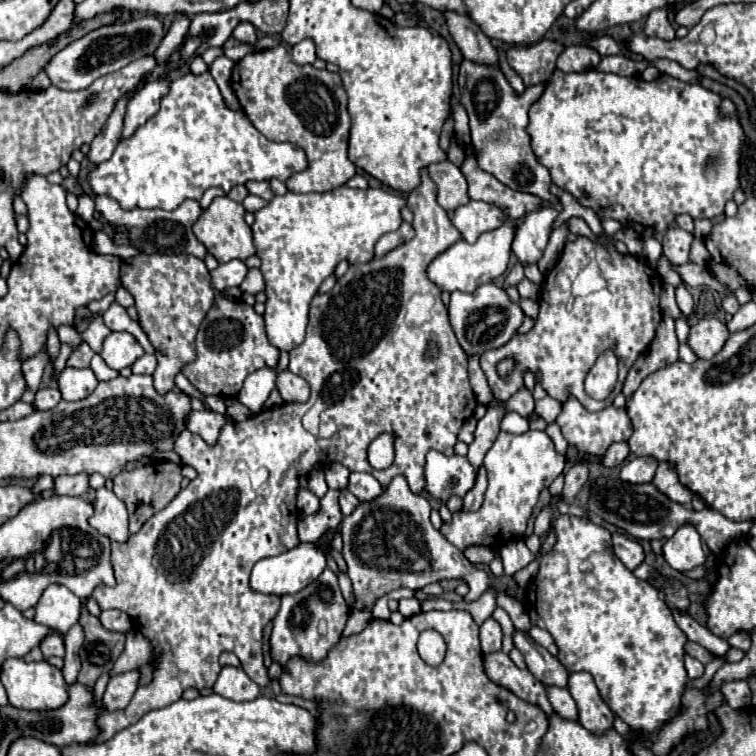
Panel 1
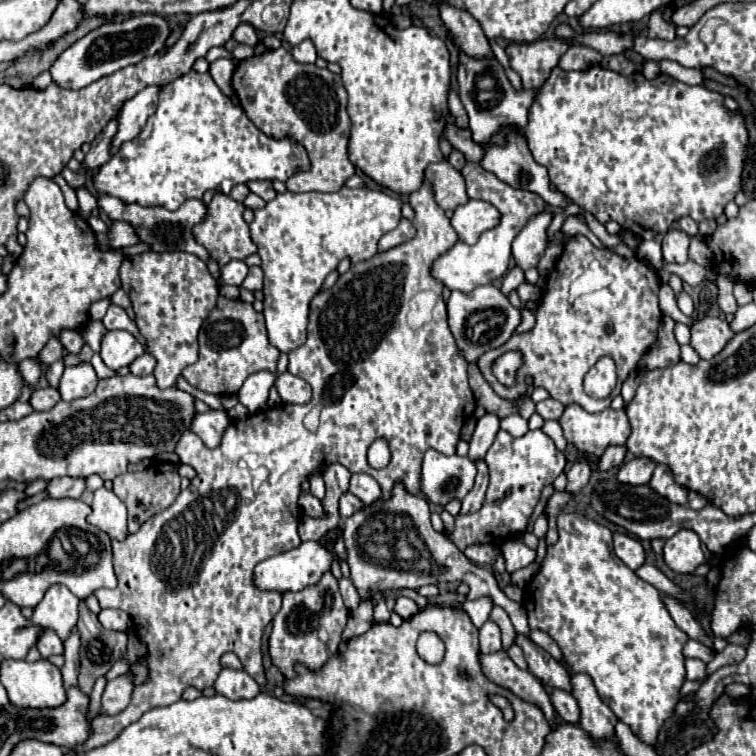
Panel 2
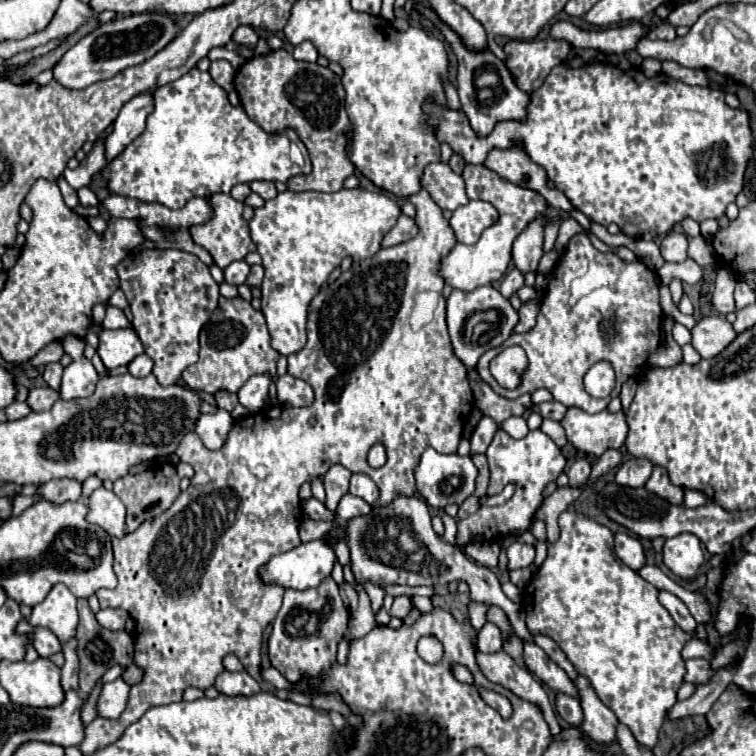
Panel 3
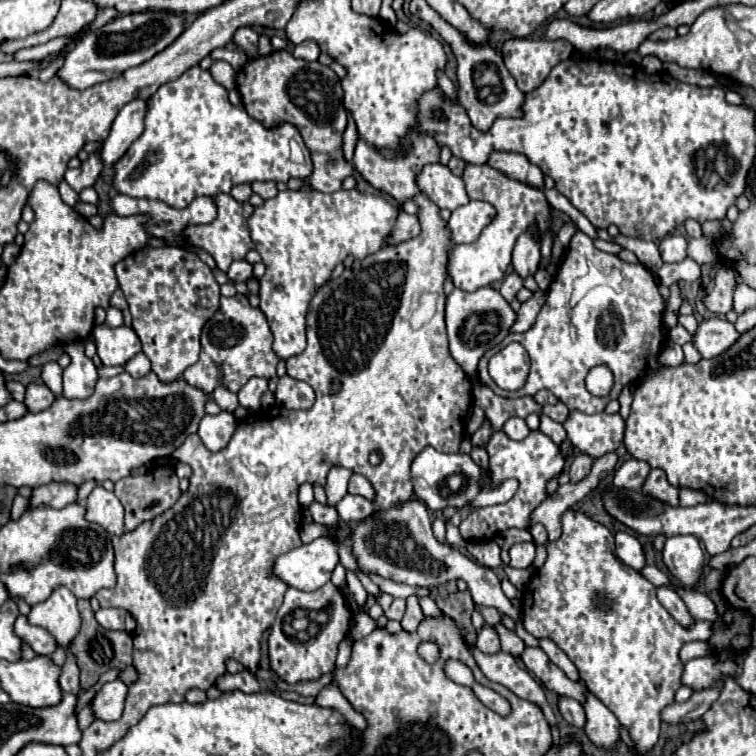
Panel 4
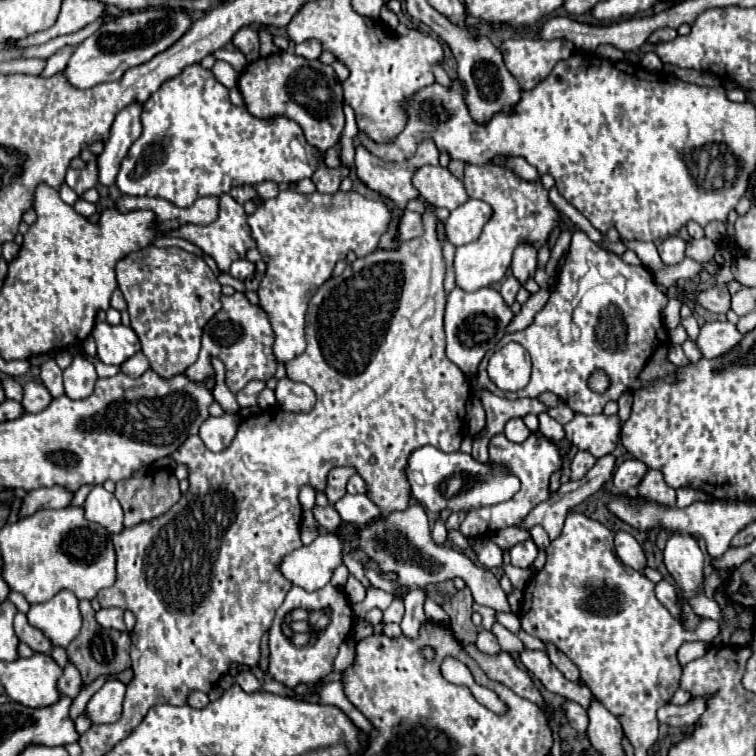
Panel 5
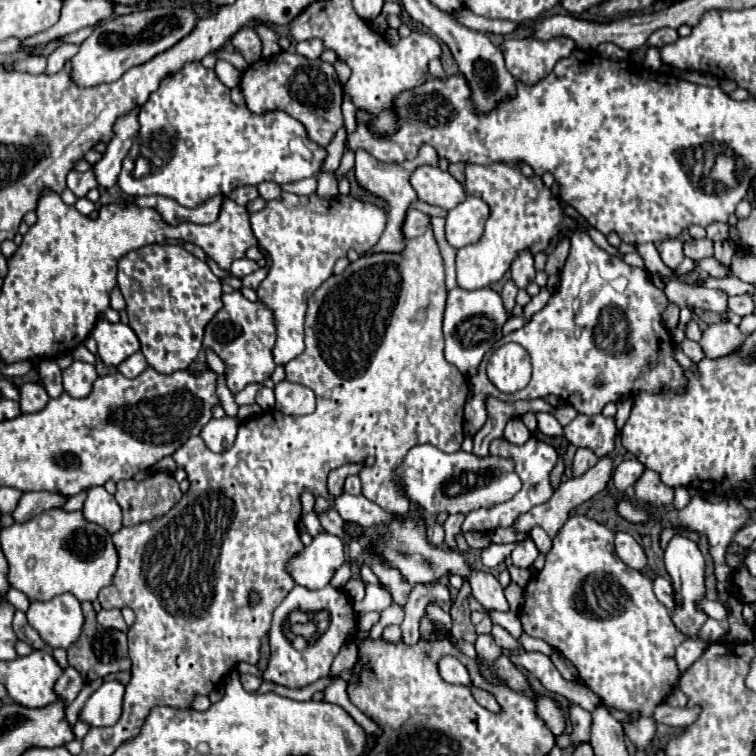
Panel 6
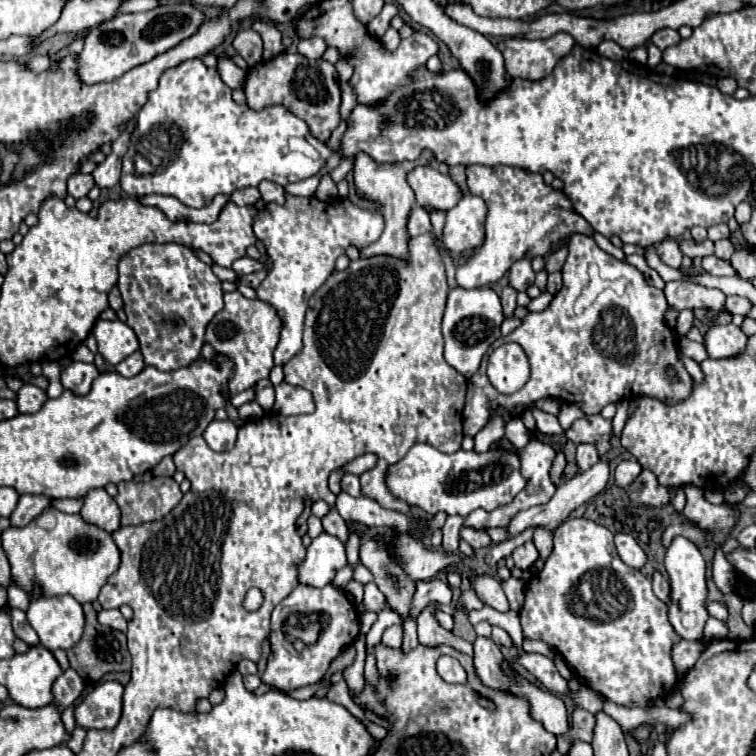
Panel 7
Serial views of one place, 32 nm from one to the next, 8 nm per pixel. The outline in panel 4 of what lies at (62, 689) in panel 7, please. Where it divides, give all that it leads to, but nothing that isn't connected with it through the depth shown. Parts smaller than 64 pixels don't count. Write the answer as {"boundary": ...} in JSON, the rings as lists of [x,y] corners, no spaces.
{"boundary":[[[68,654],[68,660],[62,668],[60,688],[62,688],[62,692],[72,692],[72,694],[80,692],[80,672],[78,672],[78,666],[76,666],[72,654]]]}

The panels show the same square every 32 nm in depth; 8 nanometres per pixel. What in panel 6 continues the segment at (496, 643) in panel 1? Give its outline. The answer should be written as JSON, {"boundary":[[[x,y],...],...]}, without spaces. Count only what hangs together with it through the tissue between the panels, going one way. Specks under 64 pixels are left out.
{"boundary":[[[478,636],[476,640],[476,662],[478,662],[478,668],[480,668],[480,674],[484,676],[484,680],[488,680],[490,684],[500,684],[500,686],[506,686],[504,680],[498,678],[496,670],[494,670],[494,662],[502,656],[502,648],[492,640],[492,636]]]}

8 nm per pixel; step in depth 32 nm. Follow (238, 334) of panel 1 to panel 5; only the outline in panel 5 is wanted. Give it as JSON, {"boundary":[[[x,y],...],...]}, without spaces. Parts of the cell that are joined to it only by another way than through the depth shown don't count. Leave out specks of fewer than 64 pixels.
{"boundary":[[[234,292],[232,296],[222,296],[222,308],[216,316],[204,326],[202,336],[202,350],[198,360],[186,370],[186,376],[192,380],[206,380],[214,376],[210,366],[210,356],[218,356],[226,366],[226,386],[236,394],[248,382],[262,380],[274,376],[276,372],[276,358],[272,354],[274,332],[272,324],[268,324],[268,314],[260,304],[250,304],[242,292]]]}

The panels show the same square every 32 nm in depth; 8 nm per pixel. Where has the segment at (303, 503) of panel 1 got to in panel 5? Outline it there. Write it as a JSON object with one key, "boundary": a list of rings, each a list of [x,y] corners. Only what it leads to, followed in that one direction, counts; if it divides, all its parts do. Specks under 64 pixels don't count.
{"boundary":[[[328,504],[326,508],[320,508],[320,506],[314,506],[314,516],[316,516],[316,520],[318,520],[318,524],[324,528],[324,530],[328,530],[328,532],[332,532],[332,534],[336,534],[338,530],[340,530],[340,524],[342,524],[342,520],[340,520],[340,514],[334,510],[334,506],[332,504]]]}

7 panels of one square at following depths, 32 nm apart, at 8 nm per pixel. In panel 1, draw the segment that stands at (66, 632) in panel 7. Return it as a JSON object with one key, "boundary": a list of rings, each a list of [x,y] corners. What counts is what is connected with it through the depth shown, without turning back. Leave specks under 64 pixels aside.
{"boundary":[[[50,584],[36,604],[34,620],[38,624],[54,628],[60,636],[66,636],[68,628],[78,622],[80,604],[80,598],[74,596],[66,586]]]}

